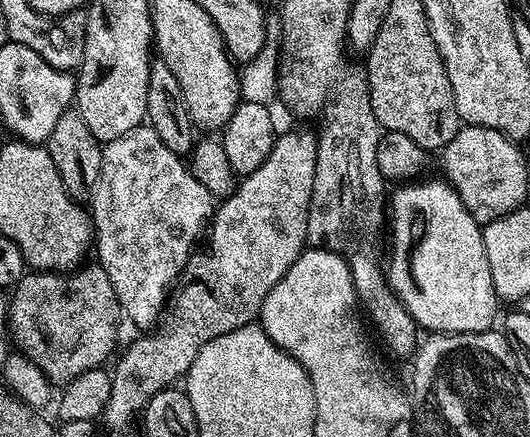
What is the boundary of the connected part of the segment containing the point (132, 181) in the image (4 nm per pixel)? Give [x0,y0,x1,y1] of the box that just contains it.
[89,125,215,331]

